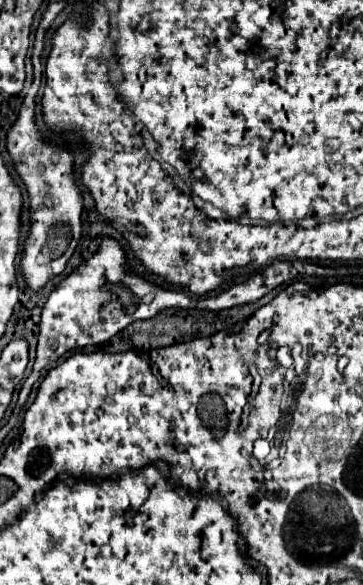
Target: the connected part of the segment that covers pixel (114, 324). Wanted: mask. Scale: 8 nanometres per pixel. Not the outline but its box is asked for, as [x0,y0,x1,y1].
[17,239,215,407]

